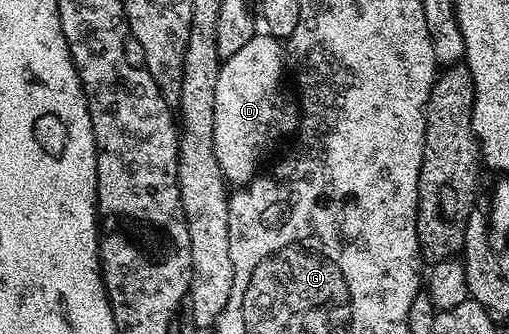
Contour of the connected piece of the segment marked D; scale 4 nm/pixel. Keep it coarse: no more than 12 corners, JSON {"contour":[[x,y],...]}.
{"contour":[[253,36],[222,60],[213,146],[248,186],[298,110],[285,105],[282,42]]}

